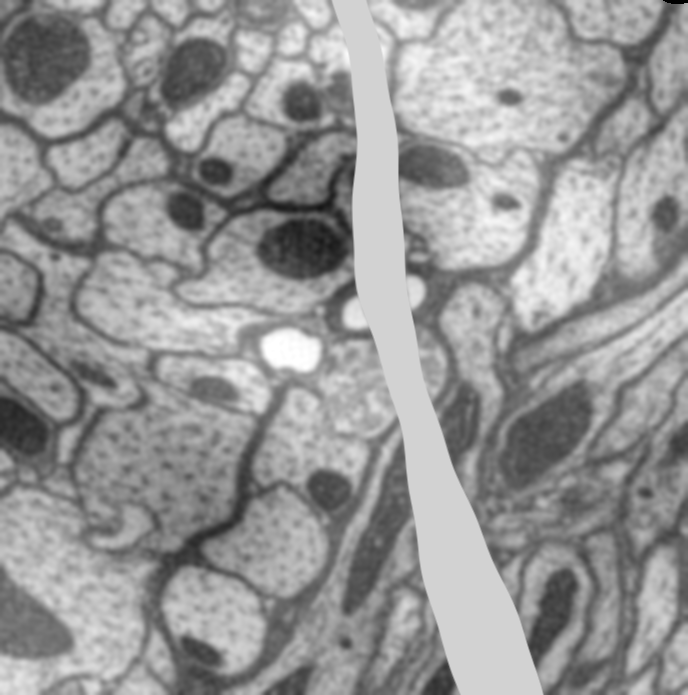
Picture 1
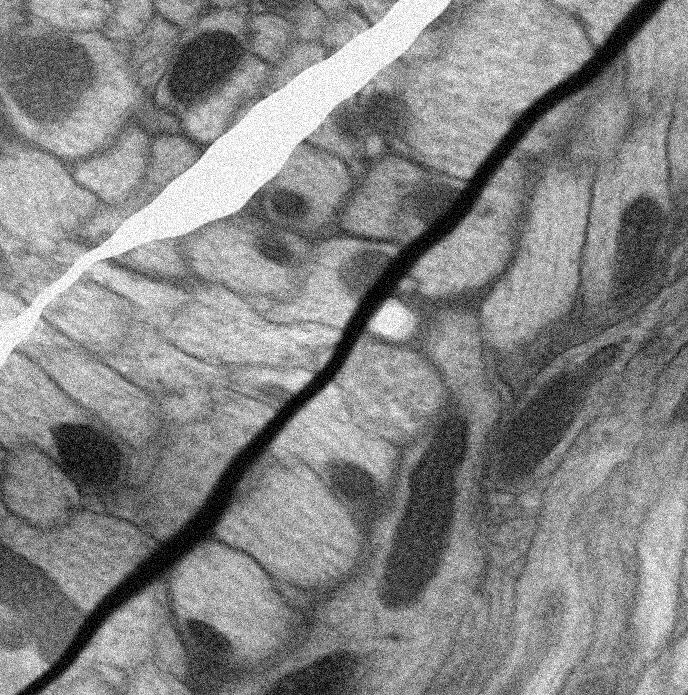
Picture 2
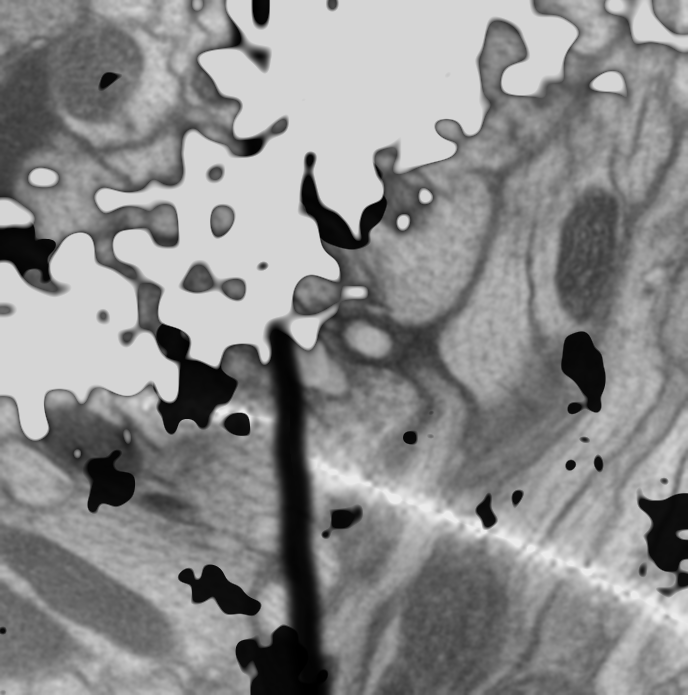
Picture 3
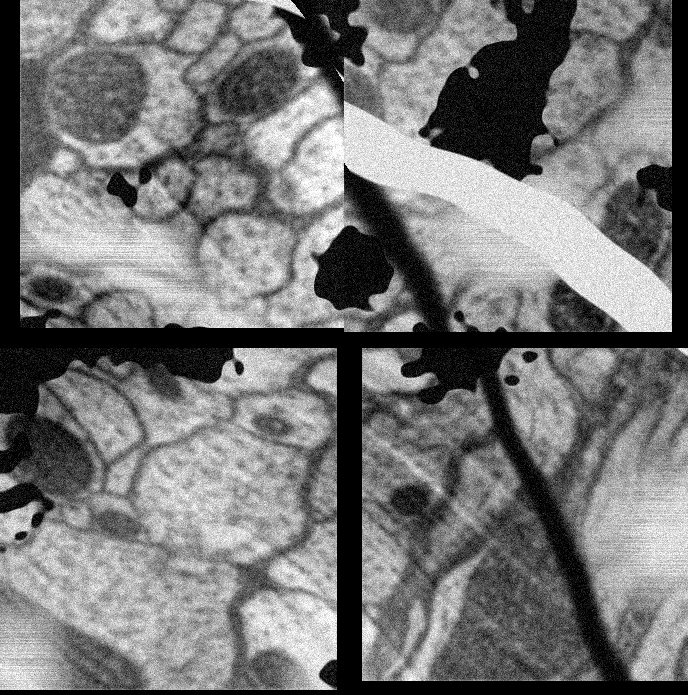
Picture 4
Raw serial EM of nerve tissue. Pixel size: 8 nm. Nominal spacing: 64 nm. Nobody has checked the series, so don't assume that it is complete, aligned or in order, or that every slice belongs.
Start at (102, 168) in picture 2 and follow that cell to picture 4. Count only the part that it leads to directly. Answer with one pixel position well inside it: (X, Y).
(156, 193)

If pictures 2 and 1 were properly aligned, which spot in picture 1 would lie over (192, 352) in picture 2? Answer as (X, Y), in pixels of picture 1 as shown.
(113, 335)

